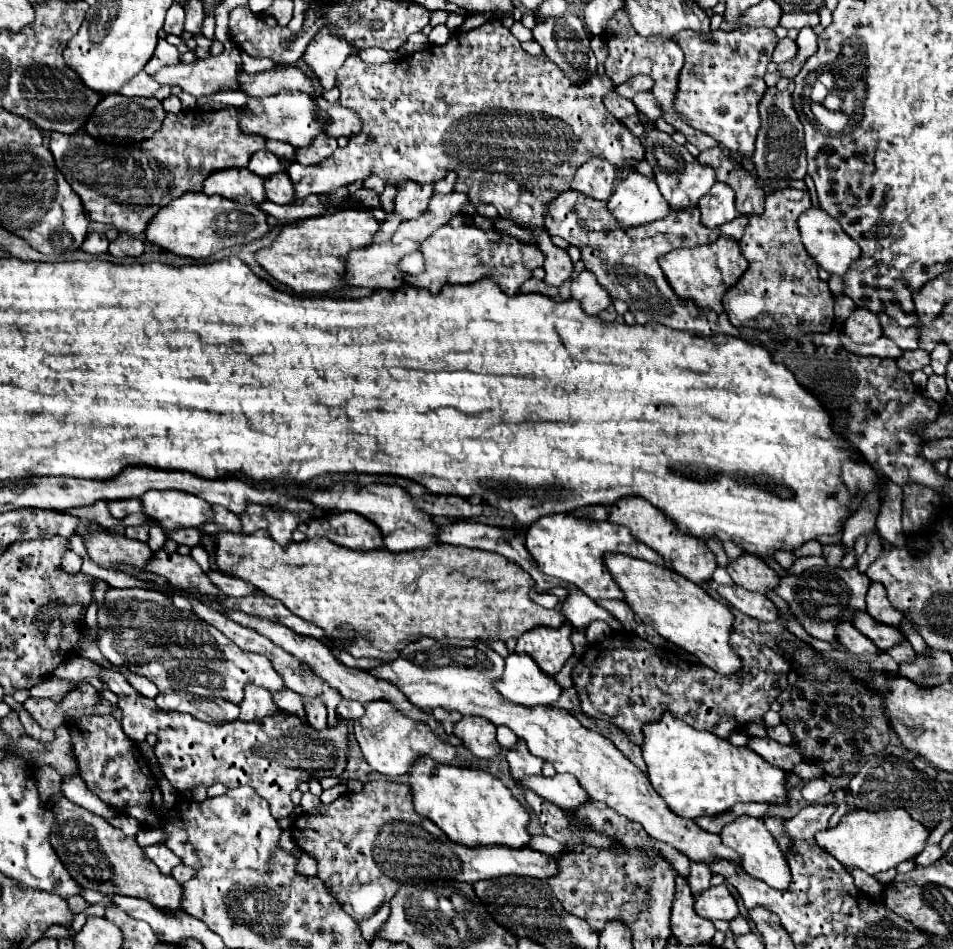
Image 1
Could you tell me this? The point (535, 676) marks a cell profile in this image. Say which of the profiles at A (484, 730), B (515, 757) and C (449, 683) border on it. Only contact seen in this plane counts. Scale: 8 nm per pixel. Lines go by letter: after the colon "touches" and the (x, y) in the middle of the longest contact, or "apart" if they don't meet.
A: apart
B: apart
C: touches (515, 701)

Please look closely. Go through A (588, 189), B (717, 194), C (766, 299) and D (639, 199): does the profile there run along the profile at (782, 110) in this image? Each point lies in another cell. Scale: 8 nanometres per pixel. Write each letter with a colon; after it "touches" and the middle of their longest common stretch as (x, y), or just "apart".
A: apart
B: apart
C: touches (780, 189)
D: apart

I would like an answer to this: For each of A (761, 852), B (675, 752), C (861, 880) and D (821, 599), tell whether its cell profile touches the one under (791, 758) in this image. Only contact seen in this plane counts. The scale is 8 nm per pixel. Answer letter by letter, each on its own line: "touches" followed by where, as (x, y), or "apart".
A: apart
B: touches (766, 760)
C: apart
D: apart

